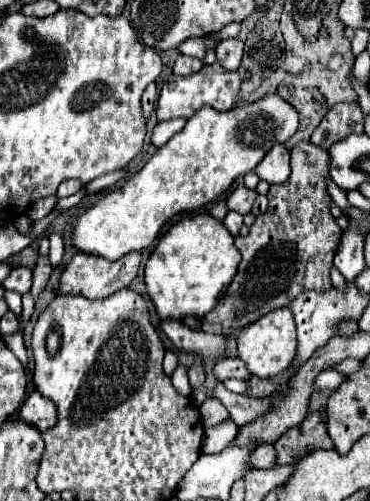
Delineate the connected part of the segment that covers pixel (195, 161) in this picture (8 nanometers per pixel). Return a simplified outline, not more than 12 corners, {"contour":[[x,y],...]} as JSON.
{"contour":[[277,95],[201,107],[75,221],[79,253],[143,251],[295,133]]}

